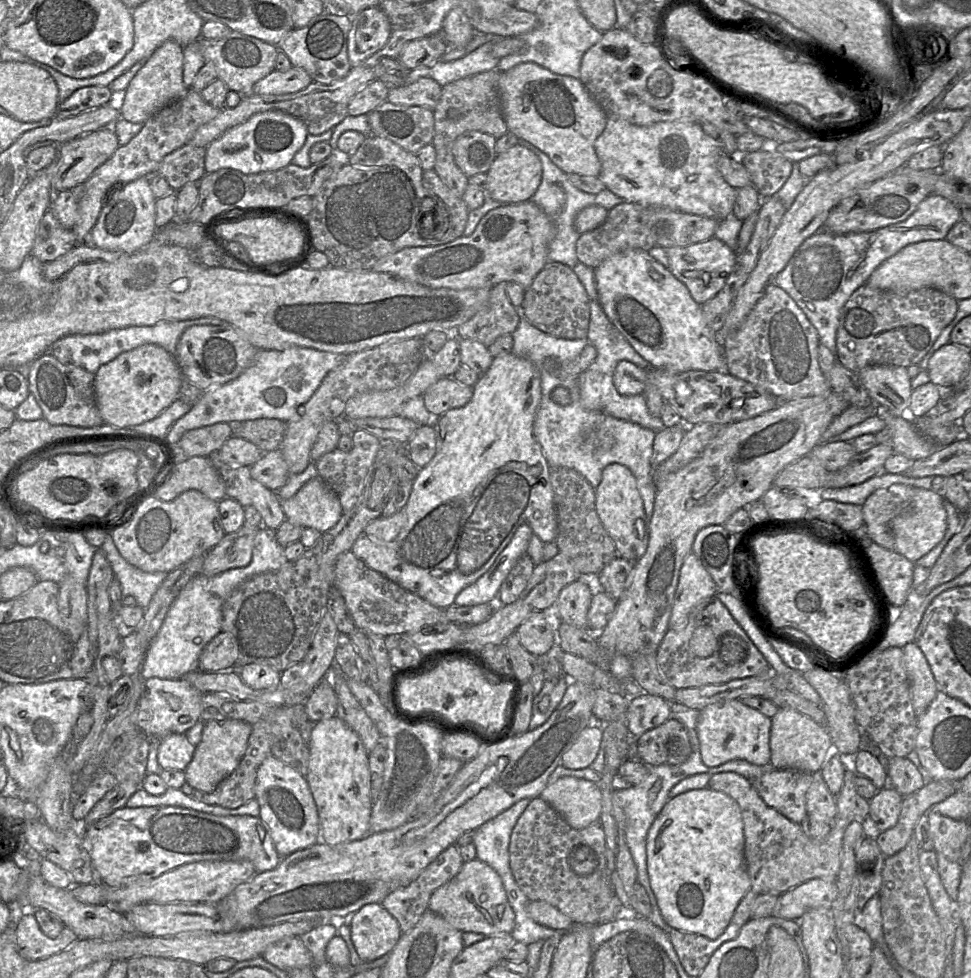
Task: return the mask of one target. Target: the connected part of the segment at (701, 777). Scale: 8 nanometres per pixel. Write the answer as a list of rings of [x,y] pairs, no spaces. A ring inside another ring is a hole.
[[[691,708],[677,713],[671,711],[670,719],[680,721],[685,725],[688,732],[692,753],[684,763],[679,765],[661,764],[657,766],[648,766],[649,774],[647,778],[637,785],[631,785],[619,776],[617,773],[618,769],[612,775],[610,780],[614,789],[612,791],[613,802],[618,803],[625,813],[625,839],[636,865],[637,881],[645,888],[652,905],[652,910],[648,919],[664,930],[668,935],[673,928],[664,921],[661,915],[656,897],[650,887],[647,870],[646,838],[651,824],[670,798],[688,790],[707,787],[710,777],[715,773],[731,771],[744,776],[748,780],[752,780],[774,769],[770,763],[759,766],[742,759],[730,760],[715,767],[705,765],[701,758],[700,744],[697,736],[697,722],[700,711],[701,710]]]

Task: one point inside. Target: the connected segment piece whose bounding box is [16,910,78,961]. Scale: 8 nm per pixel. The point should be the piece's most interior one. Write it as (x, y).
(33, 944)

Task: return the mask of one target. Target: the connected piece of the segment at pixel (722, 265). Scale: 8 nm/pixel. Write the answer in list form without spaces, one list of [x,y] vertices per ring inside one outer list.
[[[715,237],[686,247],[670,247],[666,252],[671,272],[686,285],[692,298],[700,305],[713,298],[723,288],[738,258],[734,250]]]

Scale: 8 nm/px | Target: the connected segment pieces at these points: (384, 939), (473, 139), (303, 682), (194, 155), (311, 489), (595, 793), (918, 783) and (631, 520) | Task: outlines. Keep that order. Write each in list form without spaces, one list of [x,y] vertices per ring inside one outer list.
[[[369,903],[350,916],[351,938],[362,961],[388,955],[402,931],[381,903]]]
[[[480,131],[460,135],[452,147],[457,166],[467,177],[487,173],[498,155],[496,142],[497,138]]]
[[[328,608],[304,658],[281,673],[280,686],[296,695],[306,695],[309,698],[317,684],[333,668],[337,634],[337,626]]]
[[[186,143],[164,157],[155,171],[164,177],[173,191],[178,191],[188,182],[199,182],[206,174],[205,147]]]
[[[320,478],[307,481],[289,499],[280,499],[285,520],[321,534],[333,528],[343,511],[337,494]]]
[[[564,776],[549,783],[539,797],[574,829],[583,829],[599,821],[602,794],[597,784],[590,780]]]
[[[906,757],[888,759],[886,771],[888,786],[904,798],[920,790],[926,784],[917,767]]]
[[[612,463],[602,472],[602,479],[595,493],[596,511],[612,538],[617,554],[631,562],[638,561],[646,552],[649,542],[649,519],[645,515],[643,499],[635,476],[626,466]]]

